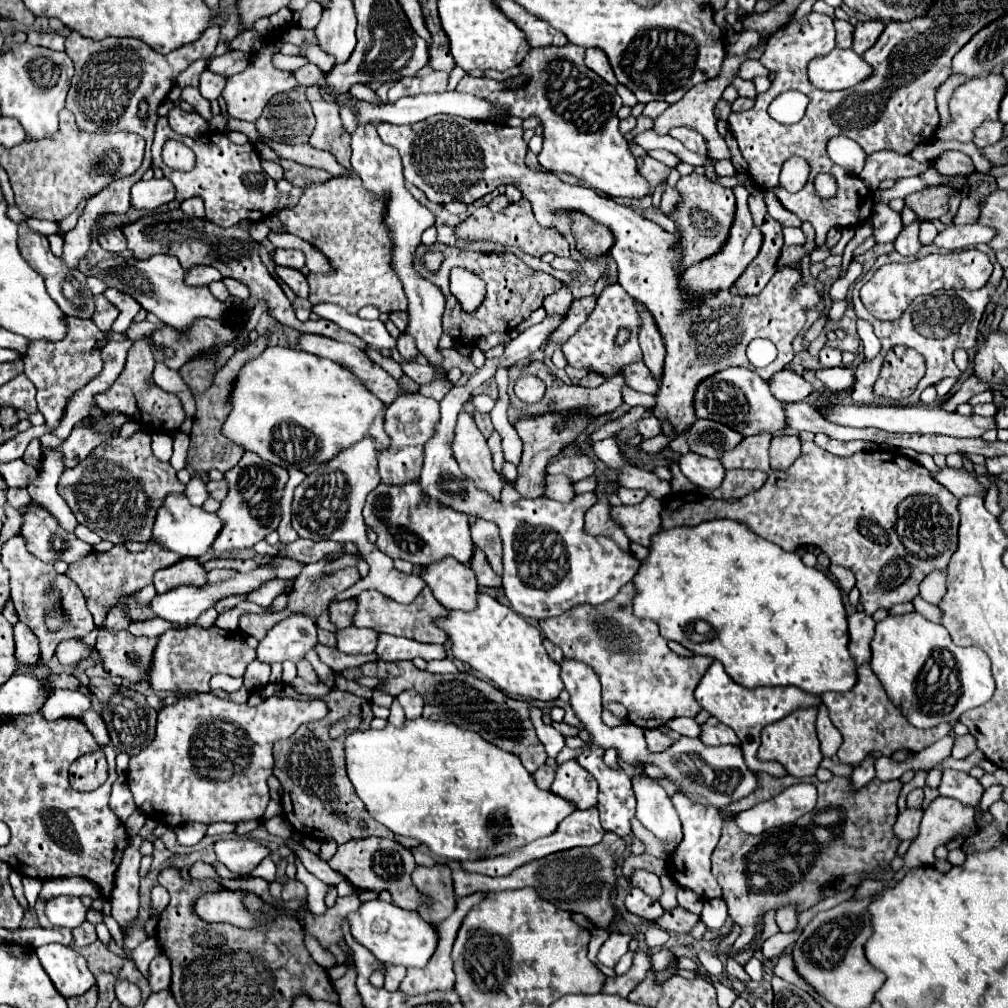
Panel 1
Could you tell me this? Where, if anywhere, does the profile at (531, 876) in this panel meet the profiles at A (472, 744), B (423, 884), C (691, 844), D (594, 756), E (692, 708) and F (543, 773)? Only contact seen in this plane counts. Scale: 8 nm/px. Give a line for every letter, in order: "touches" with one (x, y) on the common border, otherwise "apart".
A: touches (453, 860)
B: touches (452, 879)
C: apart
D: touches (614, 835)
E: apart
F: apart

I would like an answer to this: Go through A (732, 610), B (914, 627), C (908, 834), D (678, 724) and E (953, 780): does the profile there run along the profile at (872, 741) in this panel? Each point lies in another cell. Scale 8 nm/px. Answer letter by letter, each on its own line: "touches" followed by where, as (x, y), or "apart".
A: touches (844, 691)
B: touches (900, 708)
C: apart
D: apart
E: apart

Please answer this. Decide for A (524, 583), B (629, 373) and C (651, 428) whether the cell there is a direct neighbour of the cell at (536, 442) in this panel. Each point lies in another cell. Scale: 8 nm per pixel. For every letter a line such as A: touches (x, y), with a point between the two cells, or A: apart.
A: touches (523, 494)
B: apart
C: apart

